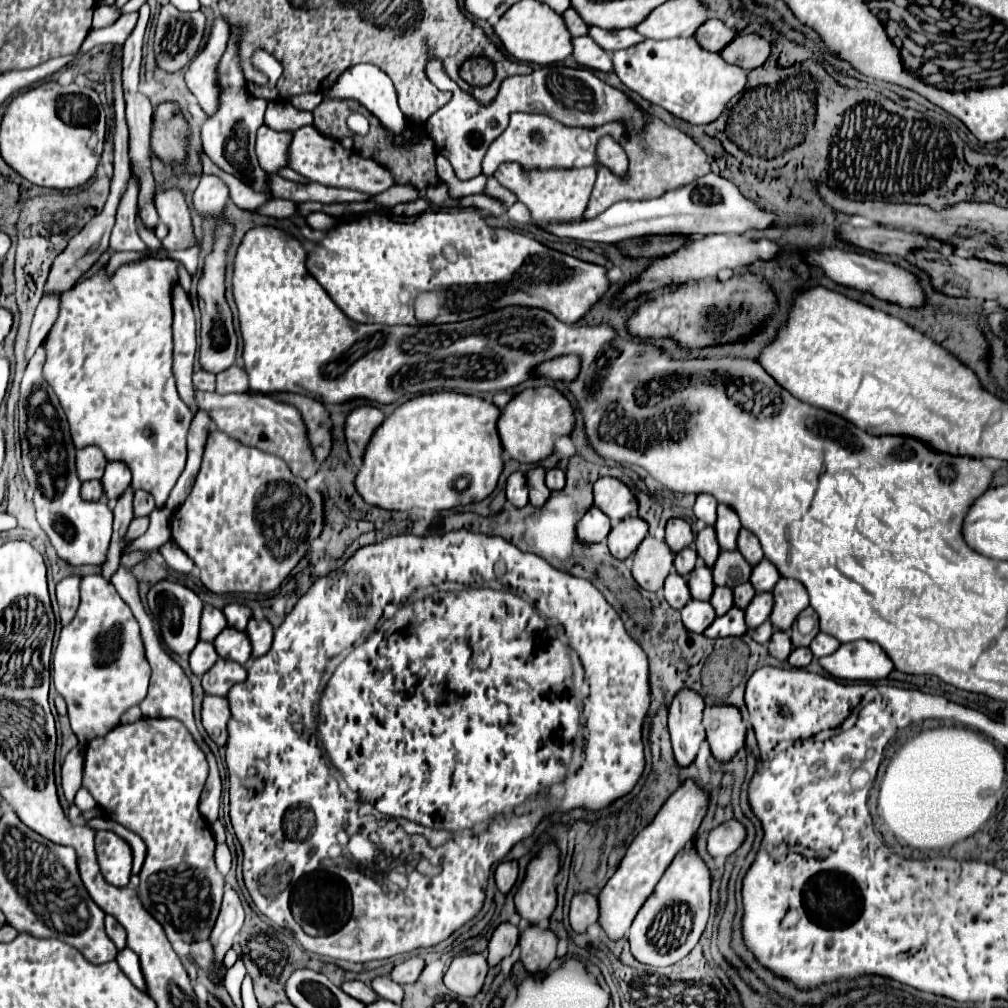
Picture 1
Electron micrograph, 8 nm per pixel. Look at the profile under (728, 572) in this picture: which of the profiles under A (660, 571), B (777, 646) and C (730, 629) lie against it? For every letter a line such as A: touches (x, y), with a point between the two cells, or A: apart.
A: apart
B: apart
C: apart

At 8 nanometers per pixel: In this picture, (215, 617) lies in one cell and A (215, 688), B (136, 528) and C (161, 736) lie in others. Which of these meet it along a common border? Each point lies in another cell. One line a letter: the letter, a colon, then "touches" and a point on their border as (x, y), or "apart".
A: apart
B: apart
C: apart

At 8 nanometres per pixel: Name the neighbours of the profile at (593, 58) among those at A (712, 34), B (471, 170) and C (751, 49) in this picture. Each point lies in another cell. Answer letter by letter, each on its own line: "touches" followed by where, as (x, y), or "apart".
A: apart
B: touches (589, 69)
C: apart

